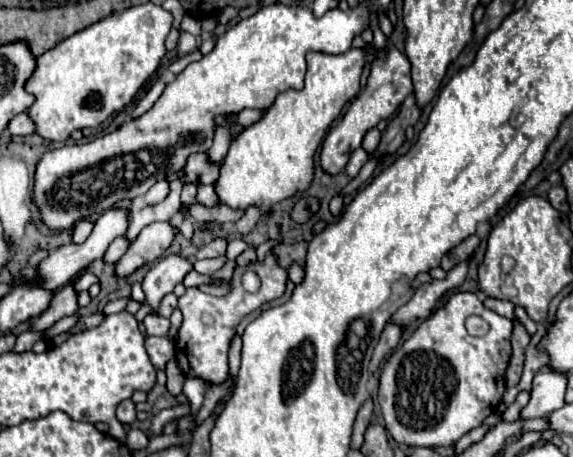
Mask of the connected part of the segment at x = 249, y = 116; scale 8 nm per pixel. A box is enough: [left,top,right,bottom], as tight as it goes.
[237,110,265,126]

